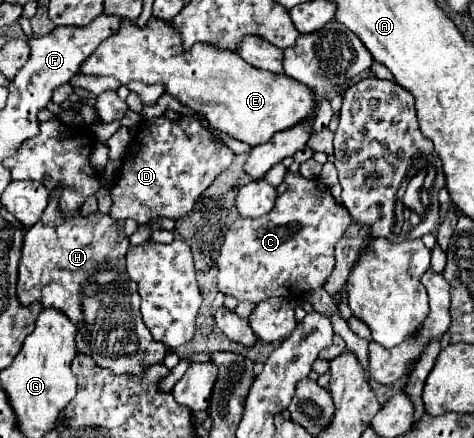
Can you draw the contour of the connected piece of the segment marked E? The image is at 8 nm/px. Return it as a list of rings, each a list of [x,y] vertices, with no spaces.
[[[121,17],[119,29],[113,35],[109,35],[105,41],[101,41],[101,45],[89,57],[89,61],[81,65],[81,73],[111,75],[119,79],[123,85],[127,85],[129,81],[141,81],[147,85],[161,83],[165,85],[167,95],[175,97],[185,107],[203,115],[215,131],[223,131],[239,141],[249,143],[251,147],[269,141],[275,133],[285,131],[303,119],[311,119],[315,109],[311,89],[301,85],[299,81],[293,81],[287,75],[275,75],[263,69],[253,69],[253,65],[247,65],[239,57],[239,53],[233,53],[229,49],[219,49],[209,43],[195,43],[191,51],[185,51],[181,33],[173,25],[169,25],[169,21],[157,19],[157,17],[151,17],[145,27],[139,27],[135,21]]]

